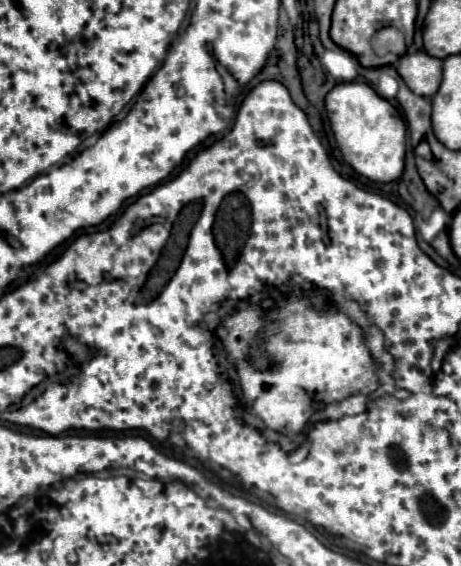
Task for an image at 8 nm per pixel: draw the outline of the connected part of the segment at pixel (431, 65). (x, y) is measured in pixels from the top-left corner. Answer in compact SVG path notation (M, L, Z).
M411 52L399 58L397 72L411 92L431 98L441 84L443 62L427 56L427 52Z

